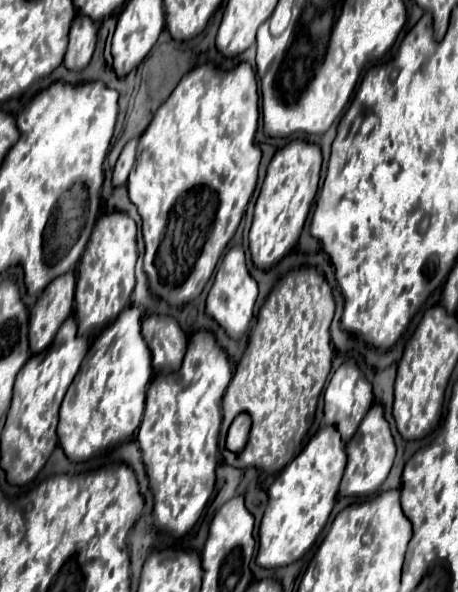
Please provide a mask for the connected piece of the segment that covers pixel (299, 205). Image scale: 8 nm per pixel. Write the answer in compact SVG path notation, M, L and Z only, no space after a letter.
M291 141L273 155L267 167L265 181L261 185L259 199L255 203L253 225L249 231L249 251L253 263L259 269L269 269L297 245L299 233L303 229L309 207L317 193L319 171L321 171L321 149L315 143Z

